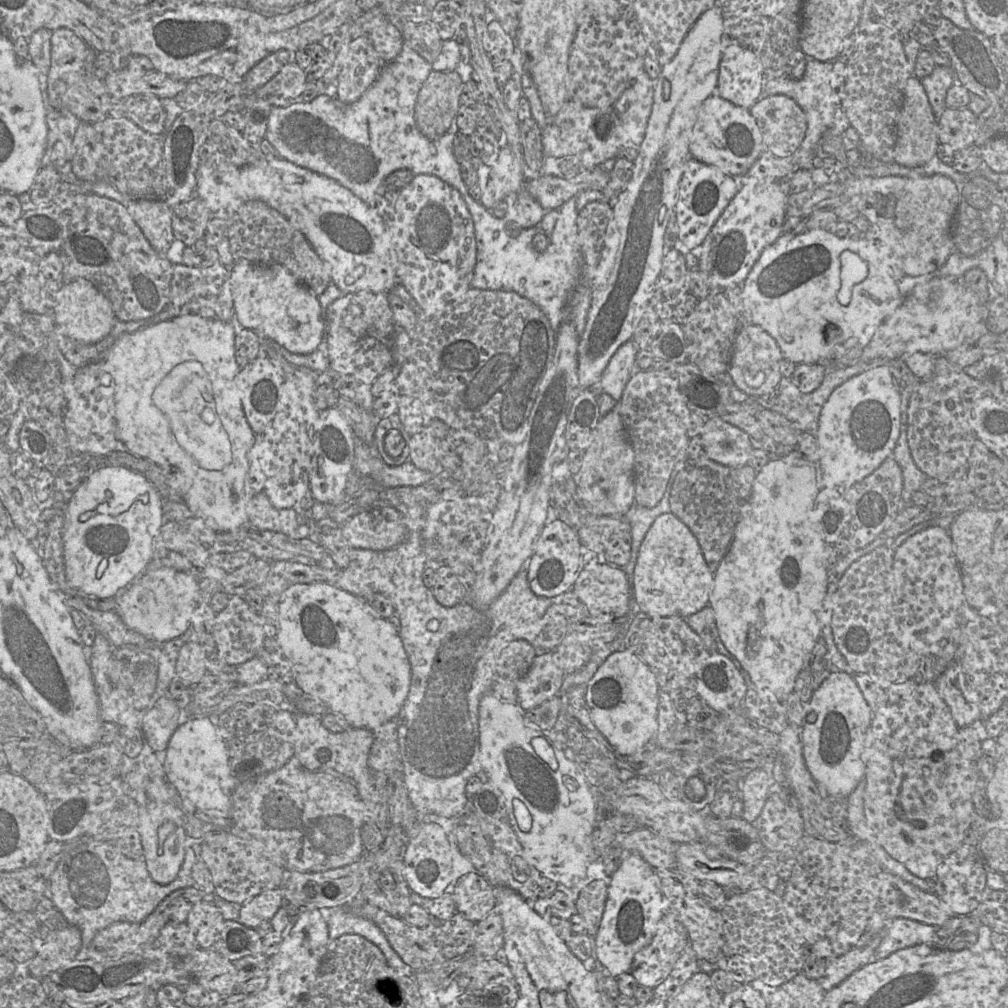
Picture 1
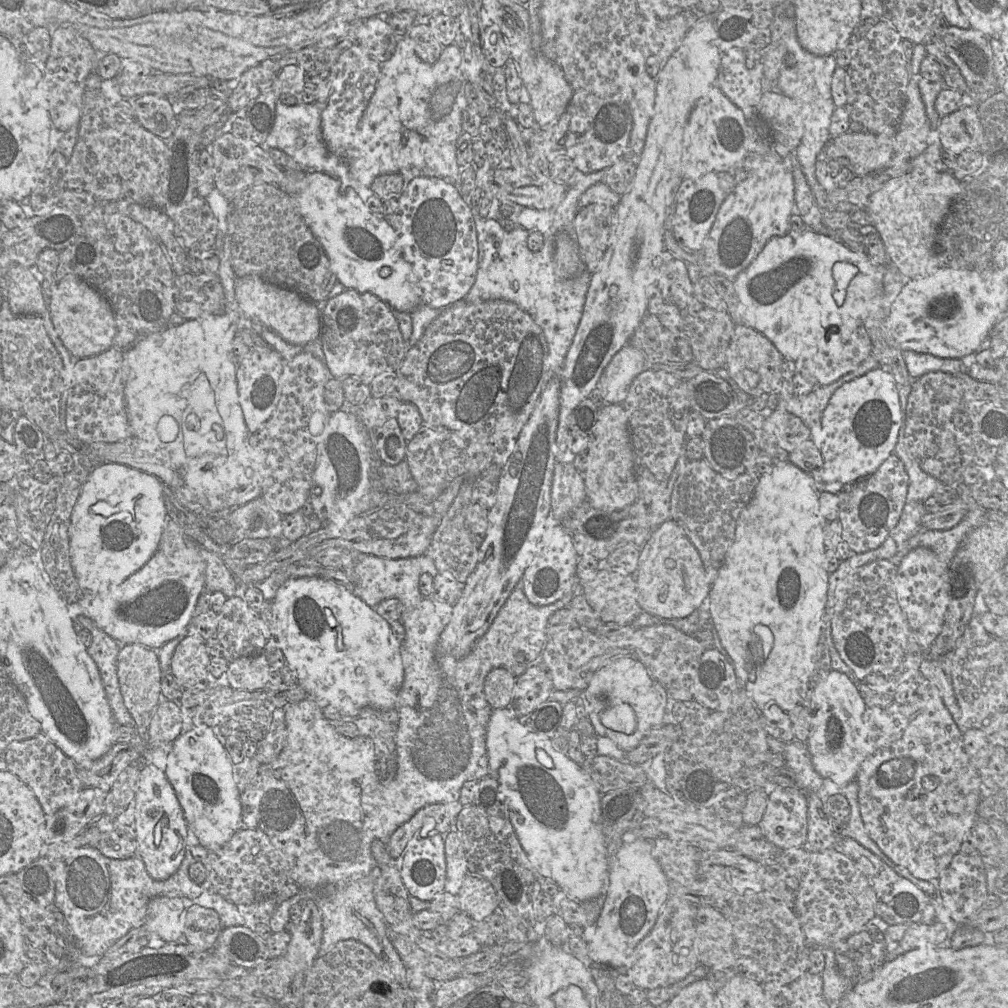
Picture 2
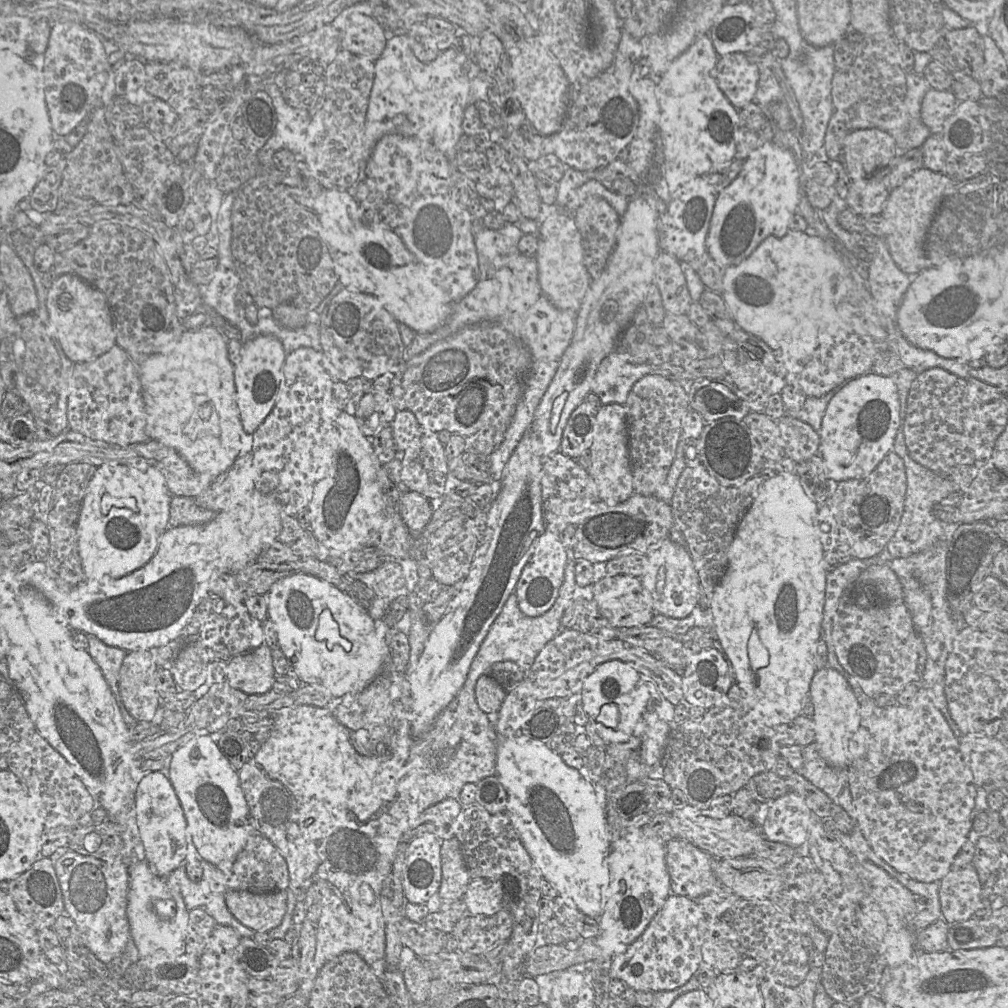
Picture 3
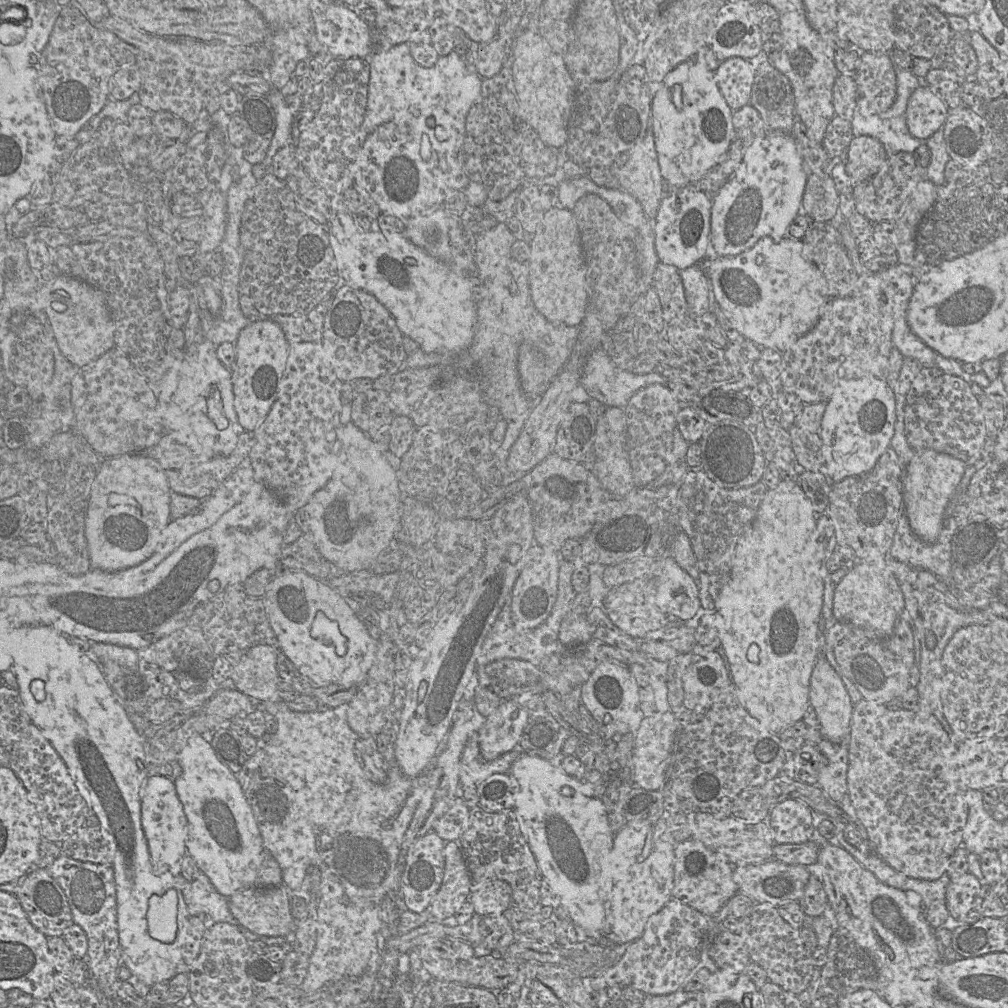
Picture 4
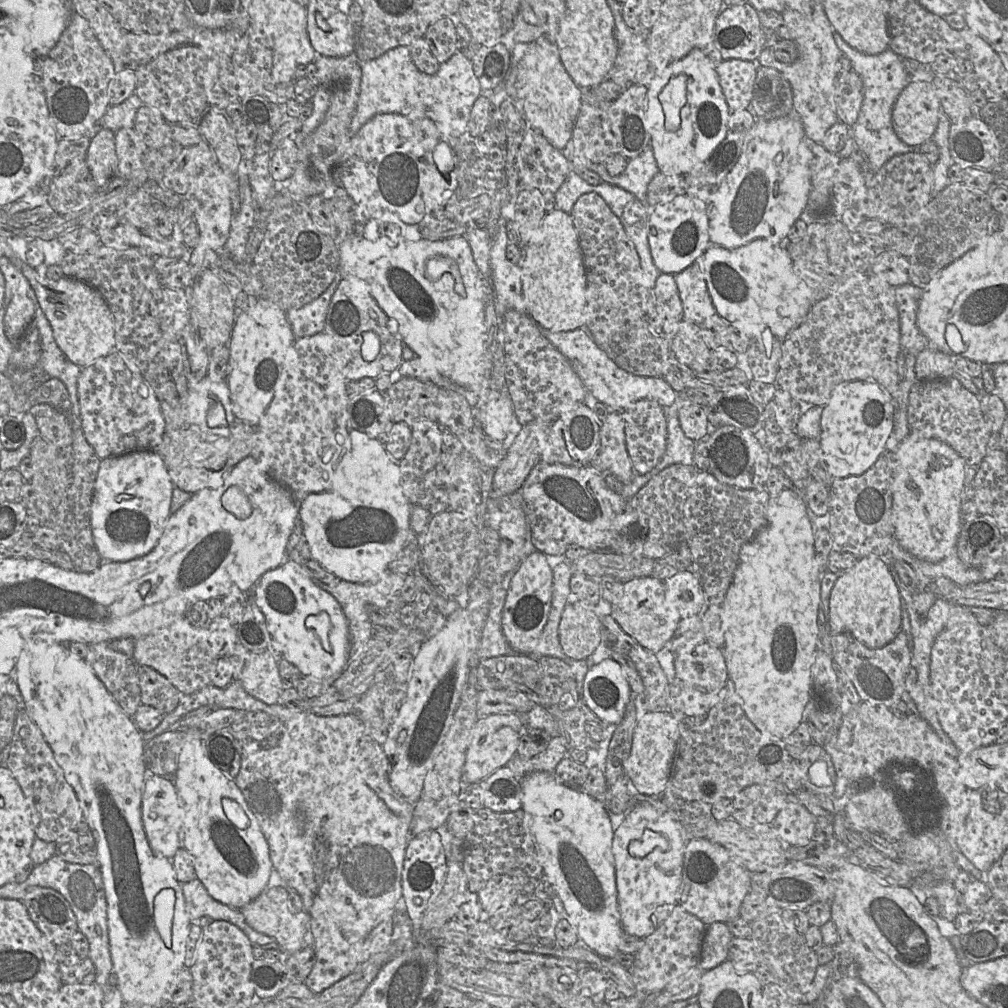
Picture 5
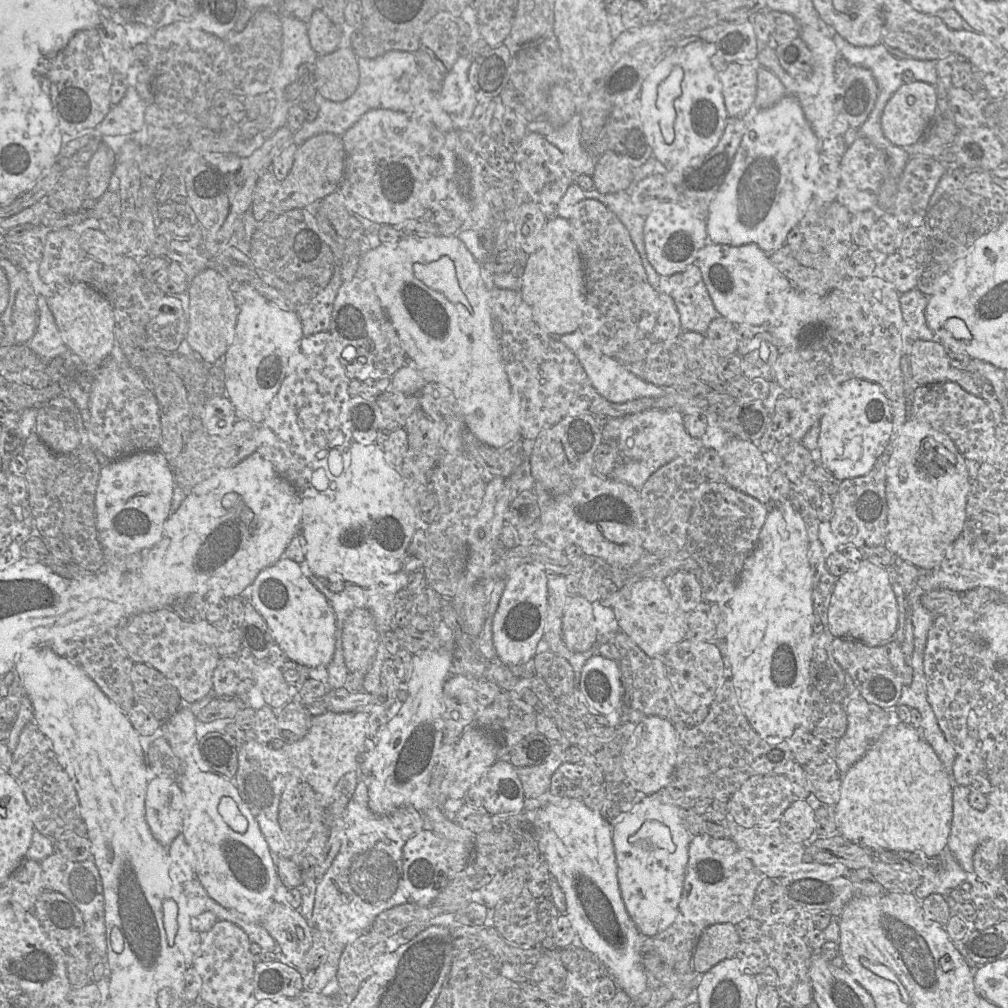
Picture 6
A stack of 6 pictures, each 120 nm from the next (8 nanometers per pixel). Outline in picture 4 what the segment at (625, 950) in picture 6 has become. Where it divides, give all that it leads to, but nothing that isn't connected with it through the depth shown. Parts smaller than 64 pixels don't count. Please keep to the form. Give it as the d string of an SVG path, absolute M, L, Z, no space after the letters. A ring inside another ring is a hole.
M524 753L512 765L509 774L515 780L515 813L522 833L536 859L538 867L561 906L567 911L571 922L586 933L605 931L605 903L611 902L612 879L609 854L613 847L611 830L605 806L594 794L593 788L584 780L566 774L561 767L533 754Z

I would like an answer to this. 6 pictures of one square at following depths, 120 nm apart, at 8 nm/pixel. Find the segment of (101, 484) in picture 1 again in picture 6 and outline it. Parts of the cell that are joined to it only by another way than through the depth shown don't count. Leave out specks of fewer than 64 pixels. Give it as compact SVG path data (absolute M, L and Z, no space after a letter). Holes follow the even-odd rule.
M159 450L135 452L101 466L95 508L97 531L108 553L143 553L156 545L171 515L175 481L165 455Z

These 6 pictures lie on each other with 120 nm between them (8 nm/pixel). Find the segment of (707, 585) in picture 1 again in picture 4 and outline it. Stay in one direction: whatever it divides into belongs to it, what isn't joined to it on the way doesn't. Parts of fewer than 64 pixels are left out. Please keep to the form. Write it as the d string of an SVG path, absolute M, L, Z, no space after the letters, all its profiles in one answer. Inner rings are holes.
M663 558L663 569L655 579L657 603L670 618L691 619L700 608L699 589L694 579L672 558Z

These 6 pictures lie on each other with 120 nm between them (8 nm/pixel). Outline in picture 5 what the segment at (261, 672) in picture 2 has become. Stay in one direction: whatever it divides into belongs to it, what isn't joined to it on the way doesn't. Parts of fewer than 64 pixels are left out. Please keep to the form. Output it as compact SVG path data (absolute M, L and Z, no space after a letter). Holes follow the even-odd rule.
M267 650L250 653L240 683L246 692L268 705L278 703L284 689L278 664Z

